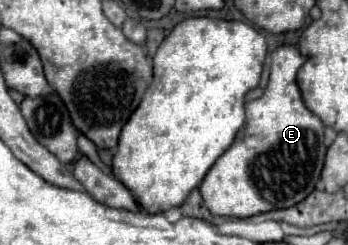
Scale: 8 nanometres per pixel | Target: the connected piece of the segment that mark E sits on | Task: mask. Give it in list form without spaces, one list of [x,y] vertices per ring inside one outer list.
[[[280,46],[270,54],[270,82],[264,94],[246,102],[244,128],[198,188],[212,214],[250,218],[262,212],[296,206],[316,188],[326,144],[324,124],[304,106],[296,84],[296,72],[304,60],[306,58],[294,46]]]

